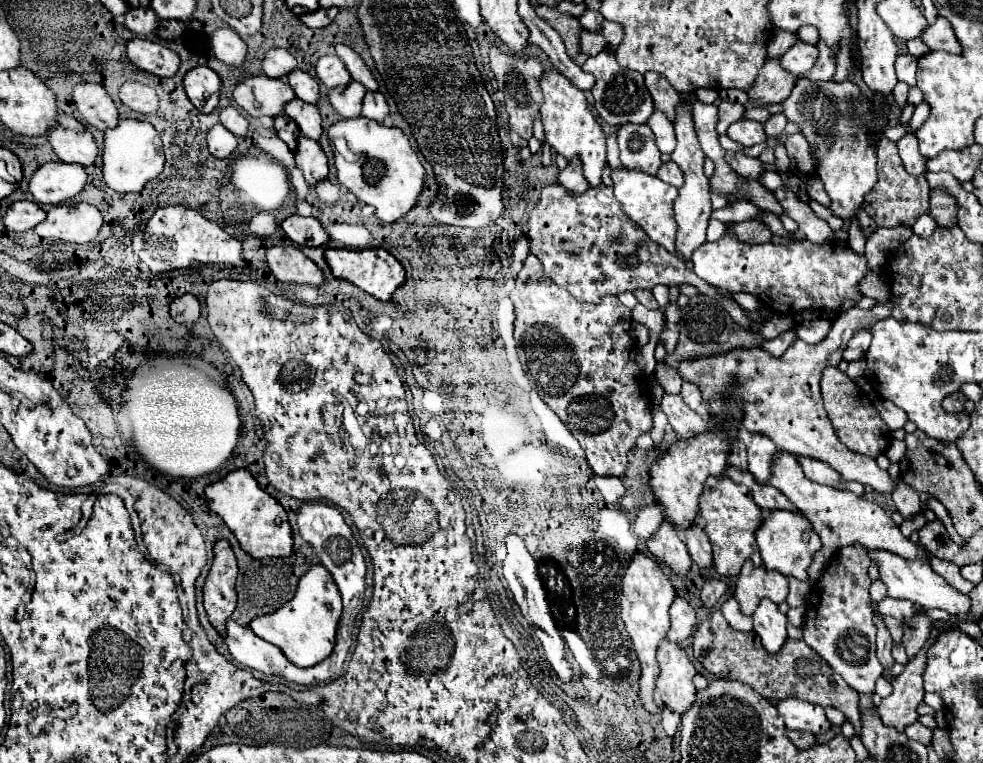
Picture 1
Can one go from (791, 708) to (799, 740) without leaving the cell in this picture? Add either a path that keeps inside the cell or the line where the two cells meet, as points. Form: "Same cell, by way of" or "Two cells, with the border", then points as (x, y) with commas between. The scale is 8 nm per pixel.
Two cells, with the border (787, 730), (802, 731), (805, 733), (812, 733), (816, 735)

